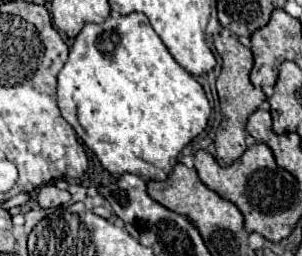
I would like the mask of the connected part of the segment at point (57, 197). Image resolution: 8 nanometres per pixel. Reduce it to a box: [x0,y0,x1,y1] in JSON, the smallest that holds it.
[38,185,70,207]

